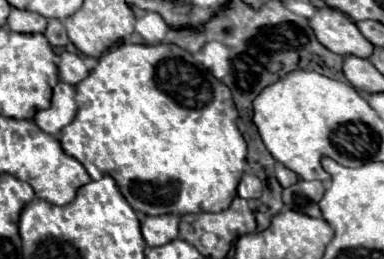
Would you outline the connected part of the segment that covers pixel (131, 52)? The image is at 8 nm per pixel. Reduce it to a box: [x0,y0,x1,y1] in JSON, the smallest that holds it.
[61,44,247,216]

